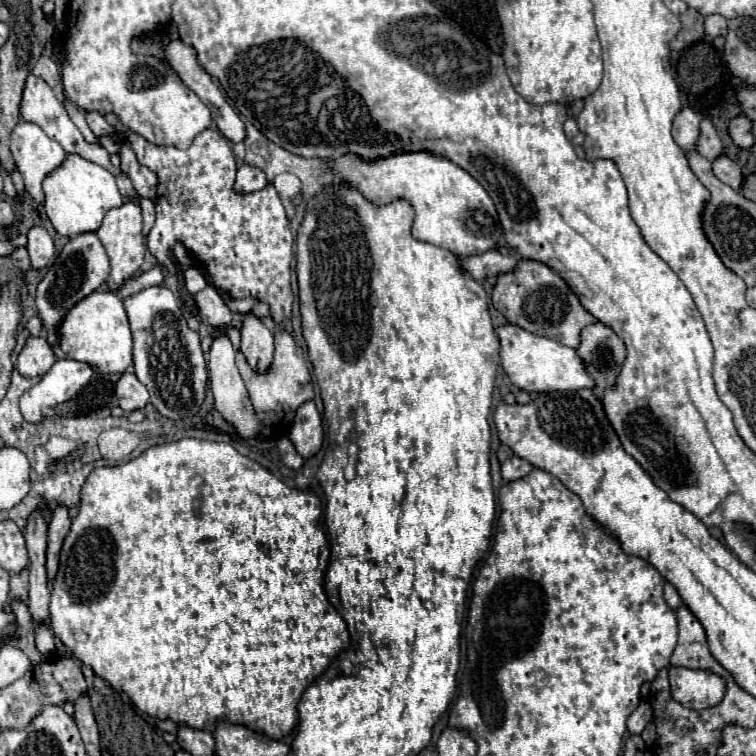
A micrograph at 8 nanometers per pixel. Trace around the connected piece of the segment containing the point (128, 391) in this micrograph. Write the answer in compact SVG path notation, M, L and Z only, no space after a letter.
M124 371L116 383L116 397L118 405L130 413L134 409L144 409L148 403L148 389L138 381L132 371Z

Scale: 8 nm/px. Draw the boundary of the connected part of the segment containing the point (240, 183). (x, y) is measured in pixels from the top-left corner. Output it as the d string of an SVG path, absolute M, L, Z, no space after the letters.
M248 165L238 167L236 183L234 183L236 193L254 193L264 189L266 185L268 185L266 175L262 171L256 171L256 167L248 167Z

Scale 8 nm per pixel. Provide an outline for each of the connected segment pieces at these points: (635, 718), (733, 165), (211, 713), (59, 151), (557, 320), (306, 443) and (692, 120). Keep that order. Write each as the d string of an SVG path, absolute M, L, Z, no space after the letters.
M640 701L638 709L628 717L628 731L634 735L640 735L642 729L652 721L652 707L648 705L648 701Z
M722 155L722 157L718 157L718 159L712 163L712 169L714 169L714 175L716 175L722 183L730 185L734 191L740 191L740 189L742 189L744 177L742 177L742 169L740 169L740 165L738 165L736 161L732 161L732 159L728 159L726 155Z
M180 439L154 445L124 465L96 467L86 477L80 489L78 515L72 519L70 533L62 545L60 569L49 606L50 627L84 665L90 665L94 673L114 689L124 691L134 705L150 717L172 719L174 723L186 723L202 731L212 731L218 721L230 721L262 733L268 739L282 739L296 725L296 707L306 687L348 649L346 623L330 605L328 597L324 597L324 573L329 560L330 542L322 527L322 503L314 491L290 489L266 467L240 455L230 443Z
M20 121L12 131L10 151L14 155L18 171L22 173L26 191L34 197L34 201L42 203L42 179L48 175L48 171L64 161L64 149L54 139L50 139L38 125Z
M520 259L512 271L498 277L492 291L492 303L510 323L516 323L532 333L544 333L548 337L554 337L572 349L576 349L580 343L582 327L596 321L580 305L578 297L556 271L552 271L544 263L528 259Z
M314 401L304 403L304 407L300 407L300 411L296 411L294 417L294 425L290 431L290 441L294 443L296 451L304 457L310 459L322 445L322 419L320 413L314 405Z
M684 107L680 115L676 115L674 119L672 135L684 153L696 151L696 143L700 135L700 115L690 107Z

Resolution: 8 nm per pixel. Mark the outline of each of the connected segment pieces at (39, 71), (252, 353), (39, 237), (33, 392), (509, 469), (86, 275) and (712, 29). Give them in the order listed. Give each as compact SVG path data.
M42 55L36 63L36 69L32 69L32 73L36 77L42 77L54 91L56 91L56 97L58 101L64 105L66 103L66 97L64 97L64 89L62 89L62 81L60 81L60 67L58 63L52 61L52 57L46 57Z
M242 313L242 343L240 351L248 359L250 367L268 367L272 363L274 355L274 337L270 329L254 315L254 313Z
M32 227L28 231L26 249L28 249L30 263L34 269L42 269L42 267L50 265L54 259L54 243L44 227Z
M58 359L50 371L40 379L38 385L34 385L32 389L28 389L22 397L20 397L20 411L22 415L30 421L30 423L40 423L42 417L56 407L56 403L64 403L68 399L72 399L88 381L90 377L96 373L96 369L90 363L82 363L76 359Z
M514 455L502 463L502 477L504 477L504 481L516 481L516 479L528 475L530 469L532 469L532 465L528 461Z
M94 231L74 235L64 245L64 249L56 257L54 265L48 269L48 273L38 283L38 289L36 289L38 313L40 313L40 319L44 323L46 339L48 339L50 345L56 345L58 343L58 325L64 319L64 315L80 299L84 299L86 295L90 295L96 289L100 289L100 285L106 283L108 275L110 275L110 261L108 261L106 249L102 247L102 243L100 243L100 239L98 239L98 235Z
M708 15L704 21L704 27L706 27L706 35L710 35L710 37L726 35L728 33L728 19L722 15Z

